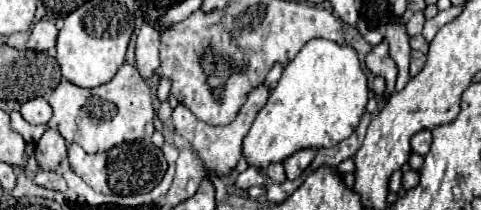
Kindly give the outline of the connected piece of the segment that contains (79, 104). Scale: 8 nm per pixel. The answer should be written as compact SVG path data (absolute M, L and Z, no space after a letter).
M124 64L110 82L90 90L62 80L48 96L48 102L54 108L50 128L60 132L66 142L82 144L88 154L110 150L122 142L150 140L154 134L152 94L138 70L130 64Z

